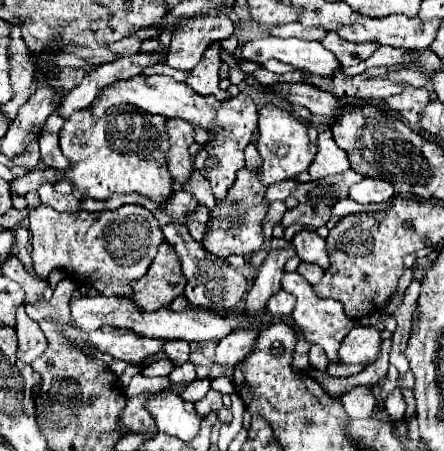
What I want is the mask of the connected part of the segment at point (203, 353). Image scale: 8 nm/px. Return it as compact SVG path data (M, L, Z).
M193 342L189 360L195 366L199 366L199 364L213 364L213 360L215 360L215 346L217 346L217 342Z

